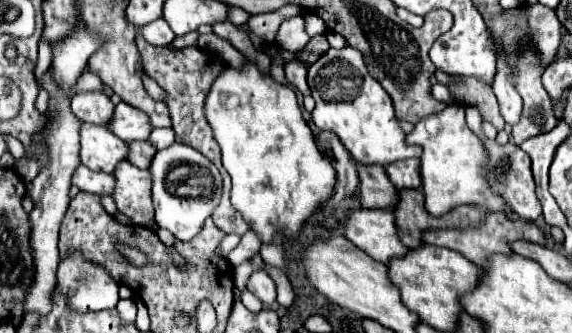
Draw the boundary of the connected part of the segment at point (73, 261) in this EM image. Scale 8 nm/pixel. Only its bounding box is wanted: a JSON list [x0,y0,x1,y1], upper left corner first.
[57,251,119,313]

